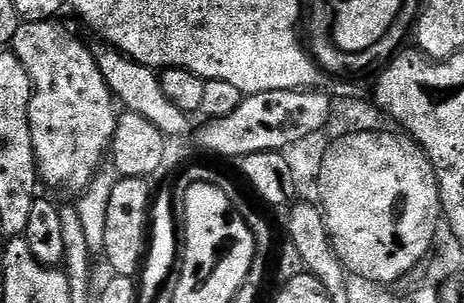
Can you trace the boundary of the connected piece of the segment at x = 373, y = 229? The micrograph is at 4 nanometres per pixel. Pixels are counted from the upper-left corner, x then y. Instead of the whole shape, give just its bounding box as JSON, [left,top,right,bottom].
[316,131,443,283]

